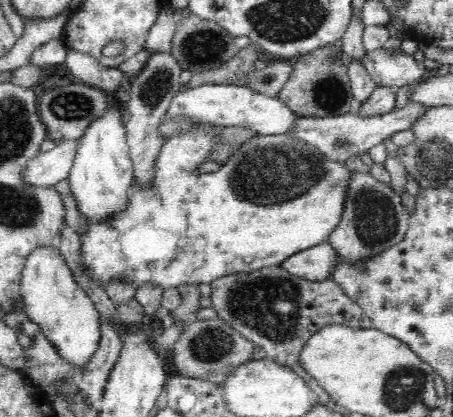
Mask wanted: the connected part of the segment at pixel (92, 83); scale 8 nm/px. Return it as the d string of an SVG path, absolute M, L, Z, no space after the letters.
M68 48L65 63L76 81L104 93L106 91L115 92L121 84L126 83L130 78L118 67L101 65L88 54L75 52Z

